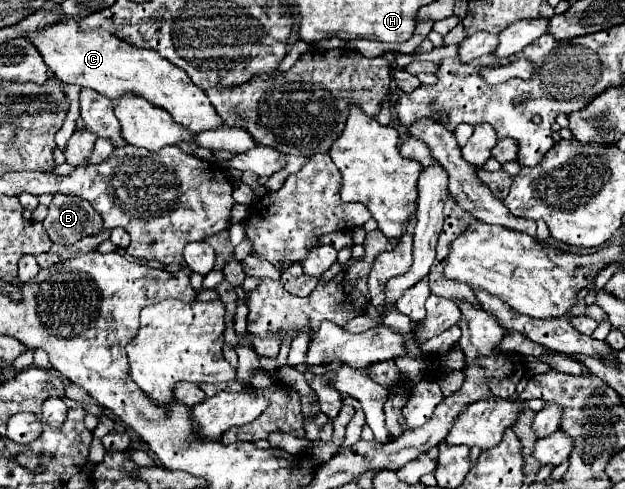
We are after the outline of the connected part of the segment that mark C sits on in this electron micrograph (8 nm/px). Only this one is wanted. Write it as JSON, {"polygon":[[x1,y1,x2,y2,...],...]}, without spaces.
{"polygon":[[76,20,56,22,44,32,34,32,26,38,30,38,32,44,38,48,46,66,66,84,88,86,110,98,112,102,118,102,122,96,128,94,140,96,150,104,164,108,178,124,190,128,192,132,214,130,224,124,210,104,206,92,198,88,182,68,170,64,154,50,126,44,106,30,82,32,78,30]]}

